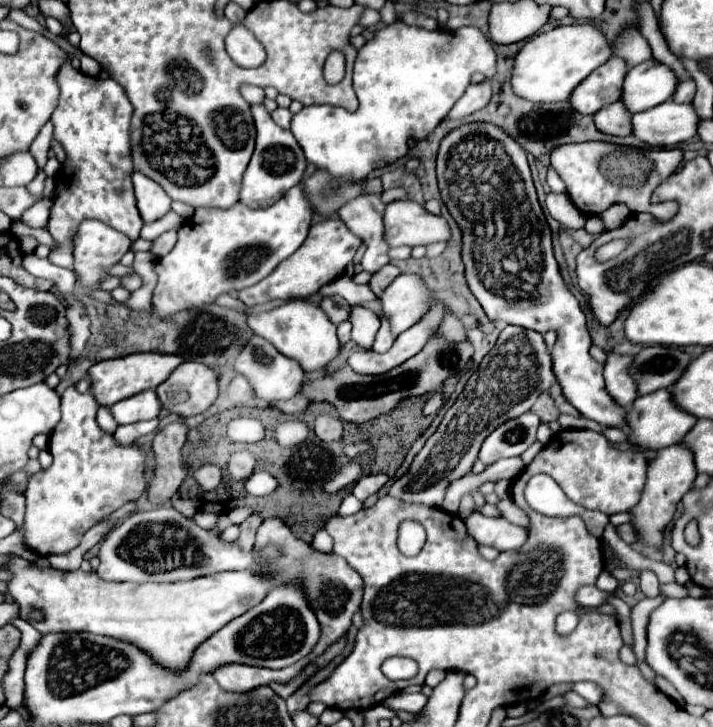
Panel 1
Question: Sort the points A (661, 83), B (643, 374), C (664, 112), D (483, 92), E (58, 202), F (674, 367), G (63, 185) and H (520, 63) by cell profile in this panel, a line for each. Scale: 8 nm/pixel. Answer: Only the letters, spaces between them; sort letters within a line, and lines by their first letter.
A
B F
C
D
E G
H

